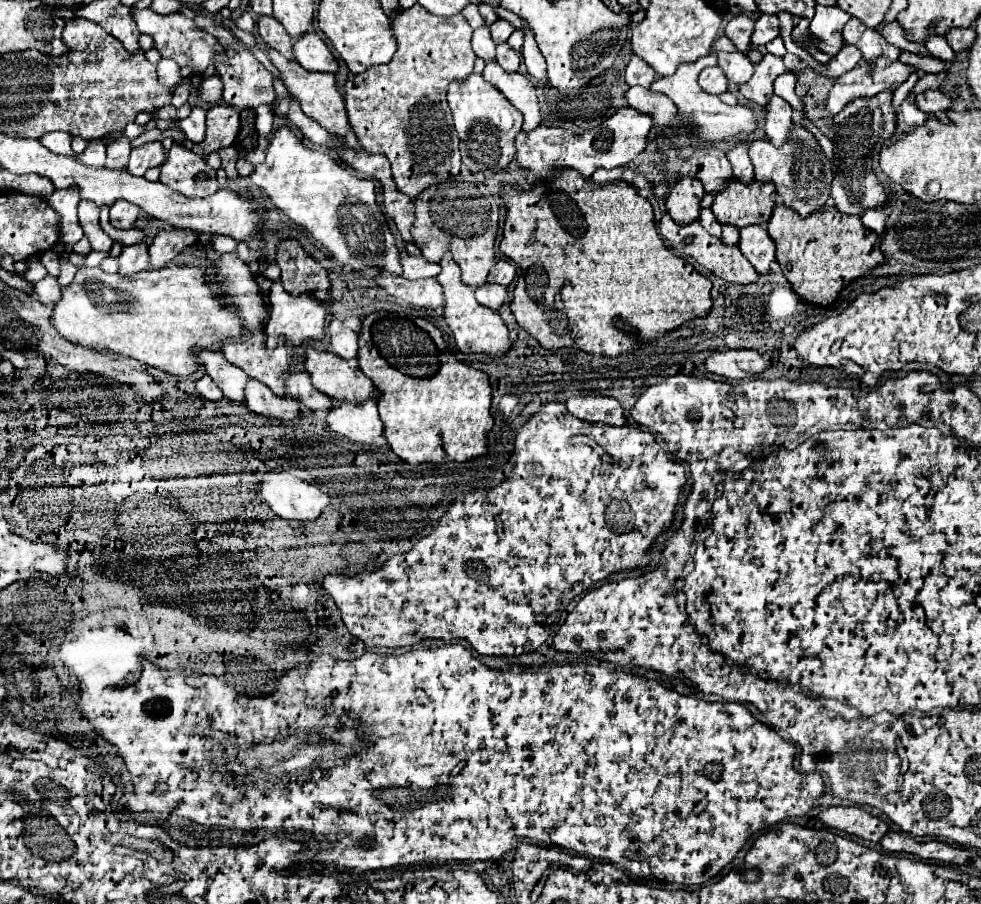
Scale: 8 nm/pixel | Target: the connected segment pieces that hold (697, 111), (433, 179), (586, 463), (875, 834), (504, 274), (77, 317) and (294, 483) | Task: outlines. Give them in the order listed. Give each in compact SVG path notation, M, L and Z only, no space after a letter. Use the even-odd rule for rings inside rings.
M709 54L709 56L703 56L699 58L697 62L691 62L691 64L681 64L675 74L671 76L663 76L663 78L657 78L653 80L653 84L649 86L653 92L661 92L665 96L669 96L675 106L679 108L681 112L681 120L683 120L683 126L695 136L695 138L701 138L701 140L693 140L695 144L701 144L701 142L715 142L715 140L725 140L725 138L731 138L739 132L753 132L755 130L755 124L757 124L757 116L753 110L745 108L745 106L727 106L723 104L717 96L713 94L707 94L701 90L701 86L697 84L697 76L703 68L707 66L715 66L717 64L717 58L715 54Z
M415 4L407 10L401 10L393 18L391 32L397 40L397 52L391 58L391 62L371 66L363 74L349 76L347 82L343 84L343 98L345 98L345 110L349 114L349 124L359 144L367 152L377 152L387 156L387 160L391 162L391 172L397 190L413 200L421 194L421 190L425 190L431 184L437 184L439 180L451 174L457 174L461 168L459 138L457 132L453 130L453 118L447 104L447 86L451 80L465 78L467 74L471 74L477 56L471 48L473 28L467 24L467 20L461 14L449 18L435 16L423 6Z
M563 402L547 404L543 408L543 412L533 414L523 424L523 428L519 430L519 434L515 438L513 458L515 458L515 468L513 468L509 478L505 478L501 484L497 484L493 488L487 488L487 490L479 488L479 490L473 490L471 494L459 494L445 508L445 514L437 520L431 534L417 540L417 544L409 552L391 556L383 566L379 566L373 572L361 572L361 574L355 574L355 576L345 576L345 574L327 574L325 576L323 588L327 590L327 594L335 600L337 608L341 610L345 626L349 628L349 632L355 638L365 642L367 648L373 648L373 646L385 646L385 648L413 646L423 638L439 638L439 640L465 638L465 640L469 640L469 644L479 654L487 654L487 656L513 656L513 654L523 654L523 652L537 650L549 636L549 628L545 626L543 616L549 616L551 612L563 608L561 606L563 598L569 596L569 592L577 586L577 582L583 584L581 590L583 588L587 590L589 586L592 586L591 589L595 589L602 584L599 580L603 580L605 576L608 577L604 581L618 582L627 578L630 574L631 576L640 576L643 573L643 569L634 569L631 572L613 574L613 572L621 572L621 570L627 570L627 568L649 564L649 558L645 558L645 550L651 546L655 536L671 524L681 488L687 482L685 468L679 462L673 462L667 456L667 452L661 448L661 444L655 440L655 436L651 432L637 430L629 424L607 426L607 424L593 424L593 422L579 420L565 410ZM581 436L591 436L591 446L585 444L581 440Z
M829 806L819 812L819 820L829 826L837 828L847 834L855 834L859 838L879 842L885 832L889 830L881 818L871 816L859 806Z
M497 260L495 266L491 268L489 276L487 276L487 282L509 286L511 280L515 278L515 274L517 274L517 270L515 270L515 266L509 260Z
M81 266L73 282L61 288L61 300L53 304L51 324L71 342L111 350L181 378L197 370L197 350L243 334L241 318L215 300L203 270L193 266L165 266L131 276L109 274L99 266Z
M287 470L265 472L261 498L277 516L295 520L315 520L329 504L329 496L323 490Z

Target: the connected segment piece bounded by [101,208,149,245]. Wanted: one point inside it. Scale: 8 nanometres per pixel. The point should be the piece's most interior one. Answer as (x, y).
(131, 236)

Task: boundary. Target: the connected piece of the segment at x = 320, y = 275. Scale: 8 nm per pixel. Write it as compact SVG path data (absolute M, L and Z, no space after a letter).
M281 240L277 244L275 262L281 268L281 282L289 294L313 292L319 300L327 298L327 270L303 250L299 240Z

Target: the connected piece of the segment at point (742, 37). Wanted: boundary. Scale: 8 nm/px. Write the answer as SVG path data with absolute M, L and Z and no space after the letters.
M735 14L725 26L725 36L737 46L739 52L749 50L751 32L753 32L753 18L749 18L747 14Z

